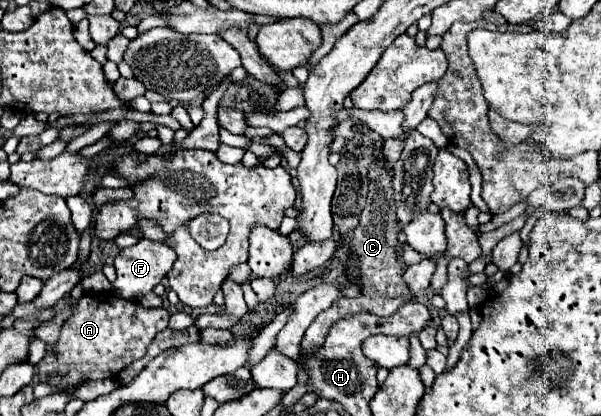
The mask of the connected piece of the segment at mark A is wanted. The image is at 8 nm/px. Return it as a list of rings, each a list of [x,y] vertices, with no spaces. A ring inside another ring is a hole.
[[[112,292],[84,294],[72,318],[64,322],[60,340],[54,346],[48,346],[46,356],[40,360],[40,380],[66,390],[68,384],[80,386],[90,380],[112,378],[146,354],[152,338],[168,326],[168,318],[170,314],[162,306],[144,308],[138,302],[116,298]],[[50,374],[52,378],[48,378]]]

